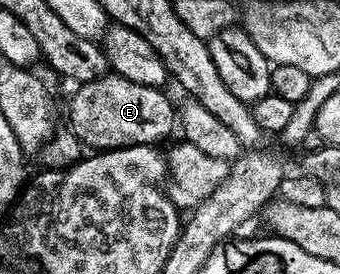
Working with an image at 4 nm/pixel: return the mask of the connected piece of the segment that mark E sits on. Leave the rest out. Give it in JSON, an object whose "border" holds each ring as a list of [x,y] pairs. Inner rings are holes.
{"border":[[[105,74],[96,80],[90,80],[79,85],[75,89],[72,101],[68,104],[68,120],[71,131],[81,142],[81,145],[90,147],[92,150],[107,150],[109,148],[129,148],[135,144],[159,145],[159,140],[164,140],[171,134],[172,128],[177,127],[178,112],[168,101],[167,91],[144,86],[138,82],[130,82],[130,78],[115,74]]]}

